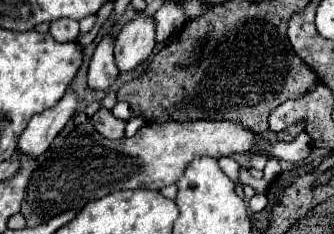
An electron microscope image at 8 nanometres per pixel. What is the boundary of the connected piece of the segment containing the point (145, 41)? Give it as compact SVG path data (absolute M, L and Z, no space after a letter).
M134 17L120 31L114 45L114 61L120 73L136 71L148 61L156 41L154 41L154 21L152 17Z

